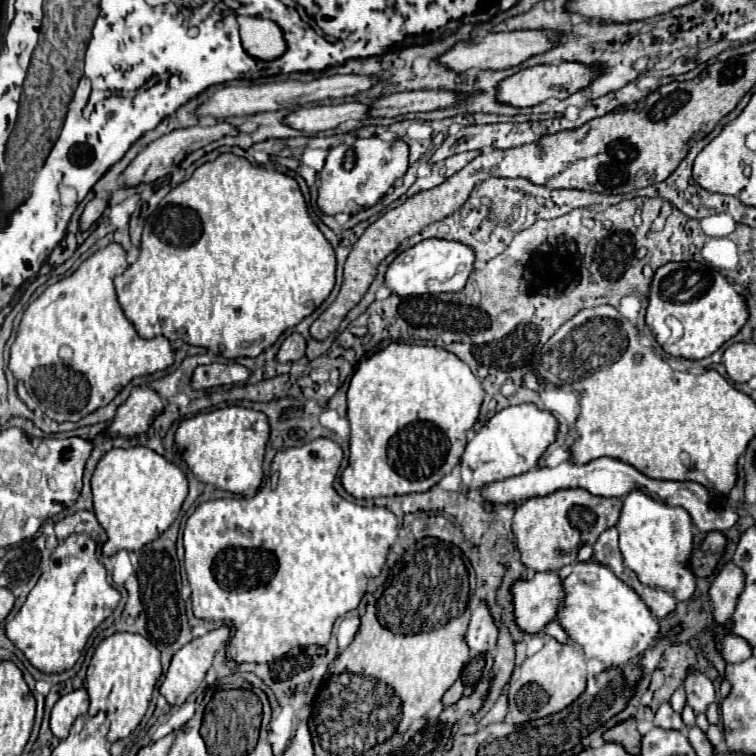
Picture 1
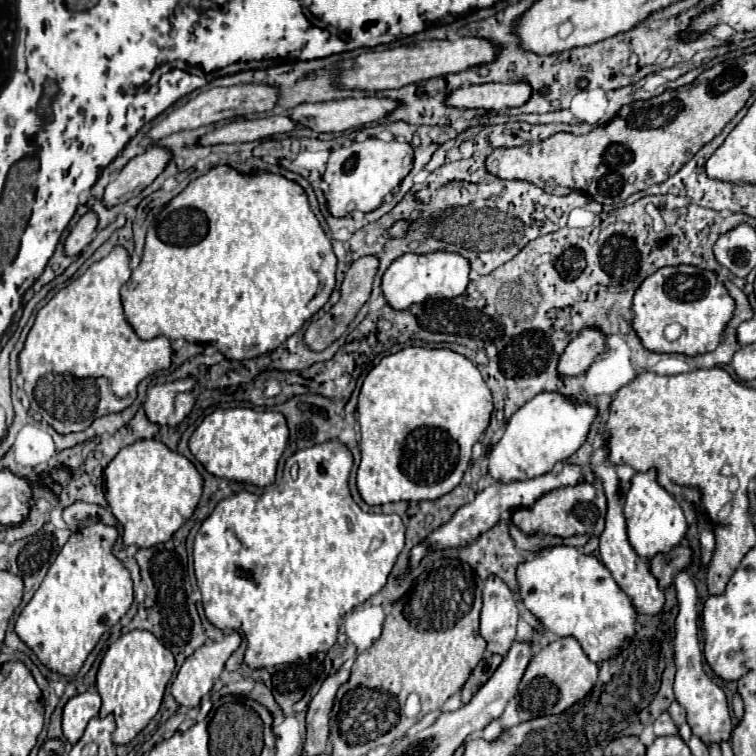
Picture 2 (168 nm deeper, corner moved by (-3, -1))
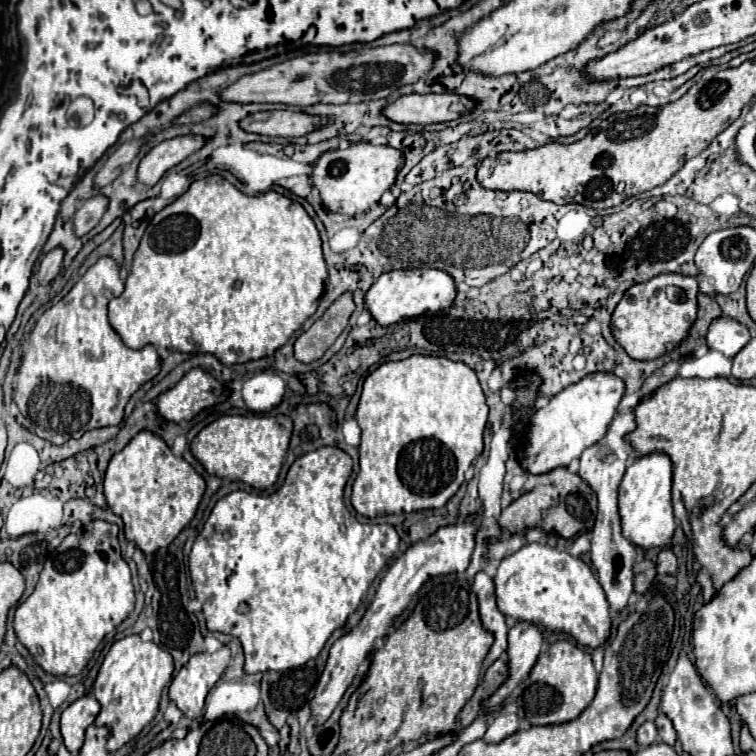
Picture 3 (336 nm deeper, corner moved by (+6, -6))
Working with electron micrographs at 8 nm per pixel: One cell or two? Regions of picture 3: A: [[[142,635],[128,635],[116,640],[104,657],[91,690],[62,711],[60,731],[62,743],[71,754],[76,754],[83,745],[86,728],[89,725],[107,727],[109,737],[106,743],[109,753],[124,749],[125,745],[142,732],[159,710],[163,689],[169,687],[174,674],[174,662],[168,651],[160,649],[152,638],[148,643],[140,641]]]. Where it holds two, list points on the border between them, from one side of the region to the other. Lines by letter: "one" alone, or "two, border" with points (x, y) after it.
A: two, border (91, 689), (100, 706), (93, 724)

